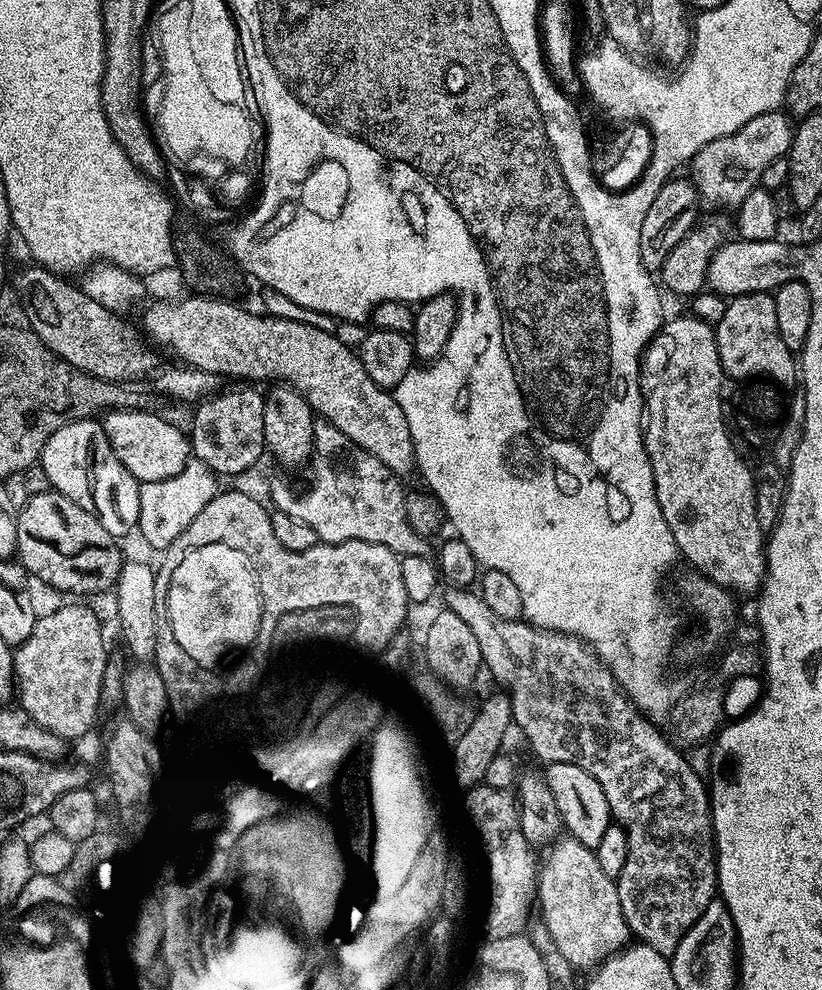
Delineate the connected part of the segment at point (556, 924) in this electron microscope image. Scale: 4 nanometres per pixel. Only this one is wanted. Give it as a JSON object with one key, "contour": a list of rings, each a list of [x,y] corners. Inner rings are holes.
{"contour":[[[560,832],[550,838],[540,856],[542,863],[538,868],[538,900],[545,908],[545,922],[543,923],[571,968],[573,970],[580,970],[580,968],[595,970],[605,961],[611,960],[617,953],[624,951],[629,943],[630,933],[626,918],[622,914],[622,902],[618,898],[616,880],[608,876],[606,870],[602,870],[602,866],[598,866],[595,851],[585,847],[570,832]],[[556,848],[560,848],[560,852],[577,852],[582,858],[575,860],[572,868],[568,868],[566,872],[556,872],[555,865],[551,863],[556,858],[556,856],[552,856],[552,852],[556,852]]]}

